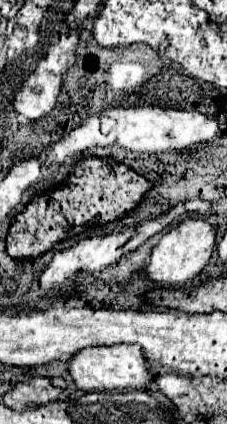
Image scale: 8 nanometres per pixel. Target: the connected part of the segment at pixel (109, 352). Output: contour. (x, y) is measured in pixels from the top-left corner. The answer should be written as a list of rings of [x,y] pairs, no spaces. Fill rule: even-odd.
[[[117,344],[103,348],[85,348],[73,356],[69,362],[69,372],[79,390],[91,392],[111,392],[111,390],[141,390],[151,382],[147,360],[139,344]]]

